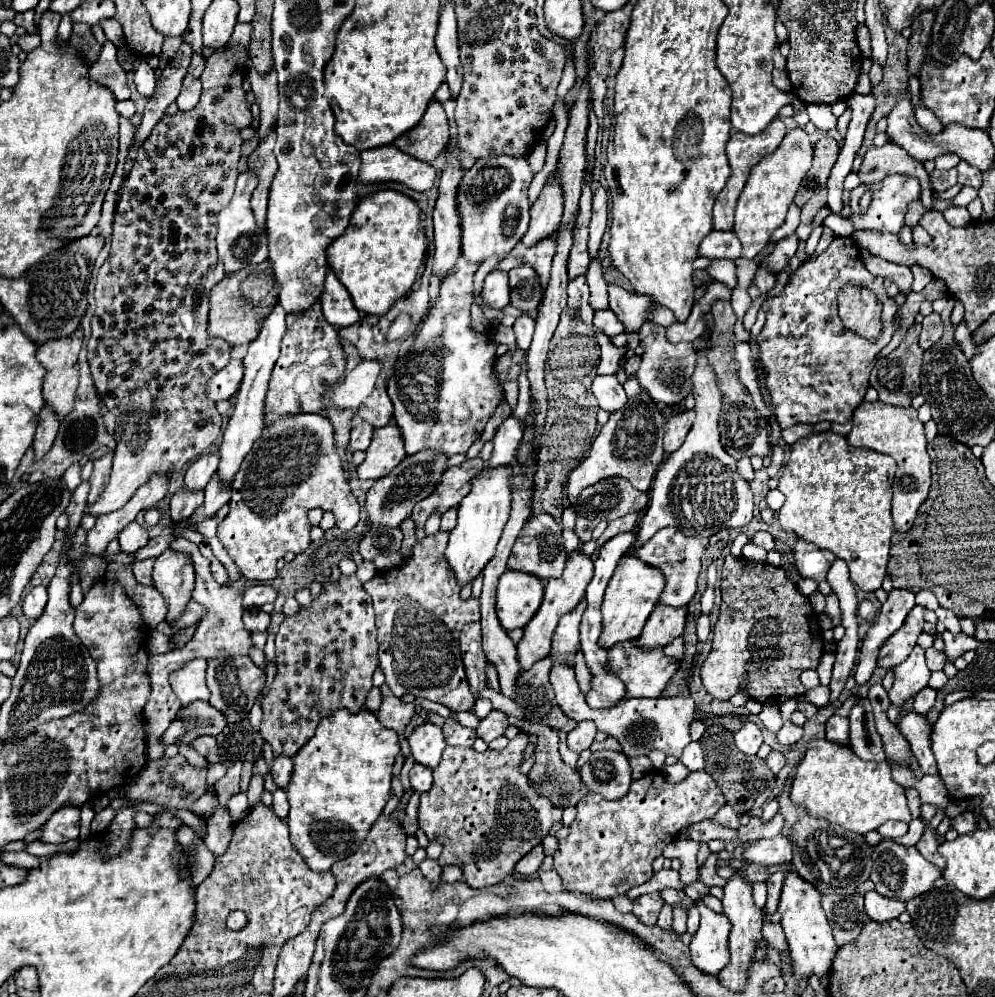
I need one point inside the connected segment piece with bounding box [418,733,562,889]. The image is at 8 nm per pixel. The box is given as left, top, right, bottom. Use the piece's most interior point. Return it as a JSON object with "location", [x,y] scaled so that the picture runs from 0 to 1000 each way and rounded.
{"location":[488,821]}

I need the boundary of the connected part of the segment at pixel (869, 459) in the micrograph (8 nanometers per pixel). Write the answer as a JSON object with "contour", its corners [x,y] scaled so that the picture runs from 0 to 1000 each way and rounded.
{"contour":[[[836,432],[820,434],[816,438],[802,440],[796,446],[794,460],[786,470],[782,490],[790,496],[790,505],[782,515],[786,531],[800,535],[802,539],[818,545],[824,551],[836,553],[848,561],[854,569],[854,581],[866,593],[880,593],[890,577],[890,565],[894,557],[894,539],[898,535],[898,523],[894,517],[896,505],[896,480],[901,464],[888,454],[876,450],[860,450],[850,444],[850,438]]]}

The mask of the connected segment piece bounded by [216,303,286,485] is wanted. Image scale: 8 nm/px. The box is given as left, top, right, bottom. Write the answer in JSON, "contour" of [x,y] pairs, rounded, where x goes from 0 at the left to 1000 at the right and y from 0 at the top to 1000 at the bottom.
{"contour":[[[279,304],[273,308],[271,316],[267,316],[263,322],[261,322],[261,332],[259,332],[259,338],[249,346],[249,354],[245,358],[245,380],[243,380],[243,386],[241,386],[241,394],[239,394],[239,404],[235,408],[235,414],[229,422],[229,428],[225,432],[225,440],[221,444],[221,450],[219,454],[223,454],[221,458],[221,464],[219,464],[219,480],[223,486],[233,486],[245,458],[249,456],[249,452],[253,450],[255,442],[263,436],[263,430],[265,430],[265,396],[267,396],[267,388],[269,388],[269,380],[271,380],[271,374],[273,374],[273,368],[281,356],[281,344],[283,344],[283,338],[287,334],[287,312],[285,308]]]}

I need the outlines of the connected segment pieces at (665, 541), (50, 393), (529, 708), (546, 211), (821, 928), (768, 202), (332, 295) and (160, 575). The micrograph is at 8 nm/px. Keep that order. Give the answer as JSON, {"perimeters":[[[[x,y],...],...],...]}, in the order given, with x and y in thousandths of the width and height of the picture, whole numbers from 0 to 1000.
{"perimeters":[[[[669,529],[669,531],[663,531],[651,545],[647,545],[647,549],[637,553],[639,559],[667,573],[669,589],[667,589],[667,597],[663,597],[663,605],[675,607],[675,609],[685,609],[693,605],[693,601],[699,595],[699,581],[706,569],[706,555],[710,547],[712,547],[710,539],[687,539],[685,533],[679,533],[679,529]]],[[[74,332],[74,336],[52,340],[52,344],[44,344],[38,348],[36,360],[46,370],[42,396],[44,406],[52,408],[58,422],[66,420],[74,408],[74,394],[78,384],[78,372],[74,370],[78,354],[82,348],[82,332]]],[[[549,659],[549,661],[543,661],[531,673],[523,673],[519,681],[517,703],[527,711],[527,717],[531,723],[551,727],[551,729],[571,735],[581,725],[571,721],[561,709],[555,695],[555,687],[551,683],[553,669],[555,669],[555,663]]],[[[553,174],[551,188],[545,190],[543,198],[533,208],[533,228],[525,238],[529,250],[539,248],[543,242],[553,240],[559,234],[565,216],[565,204],[567,202],[563,200],[563,192],[559,192],[559,184],[555,184],[555,174]]],[[[800,874],[790,876],[782,916],[786,918],[784,928],[790,936],[790,944],[792,944],[792,950],[796,954],[798,976],[802,982],[812,980],[812,978],[826,980],[834,972],[836,962],[842,954],[838,940],[836,940],[834,926],[832,926],[830,916],[824,908],[824,902],[826,902],[826,898],[824,898],[824,894],[820,894],[820,890],[816,890],[816,886],[808,884]]],[[[800,127],[790,133],[788,141],[776,155],[768,157],[754,172],[754,178],[742,198],[740,222],[738,222],[738,234],[742,236],[742,240],[746,244],[746,258],[758,260],[770,248],[776,234],[788,224],[792,208],[794,208],[804,184],[810,178],[812,170],[816,168],[816,157],[818,157],[818,149],[816,149],[812,133],[804,127]]],[[[330,268],[326,280],[326,292],[322,296],[322,304],[326,320],[336,328],[350,328],[362,320],[362,314],[354,306],[354,300],[350,300],[350,292],[346,292],[334,268]]],[[[165,553],[153,573],[155,589],[167,603],[167,625],[177,623],[187,607],[193,603],[195,593],[195,569],[189,557],[177,557],[177,553]]]]}

